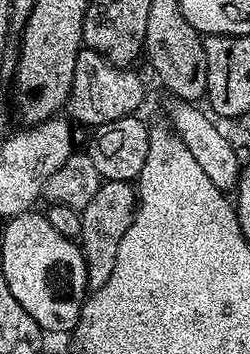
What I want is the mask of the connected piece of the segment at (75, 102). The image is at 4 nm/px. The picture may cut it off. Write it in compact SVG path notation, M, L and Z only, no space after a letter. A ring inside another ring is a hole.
M86 47L79 50L77 67L73 67L73 83L65 106L72 122L98 127L113 119L130 117L143 101L143 81L134 68L117 69L97 51Z

